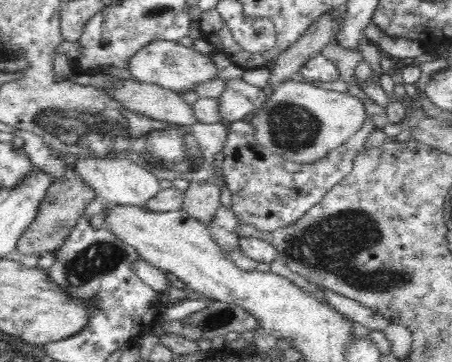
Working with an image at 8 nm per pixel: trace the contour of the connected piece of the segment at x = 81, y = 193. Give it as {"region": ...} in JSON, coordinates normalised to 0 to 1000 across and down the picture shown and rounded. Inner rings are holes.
{"region":[[[148,459],[137,483],[137,500],[111,508],[82,577],[80,599],[42,655],[35,682],[40,699],[82,707],[97,696],[119,696],[148,660],[157,633],[168,627],[173,602],[186,588],[190,566],[212,544],[217,544],[212,528],[175,492],[162,459]]]}

